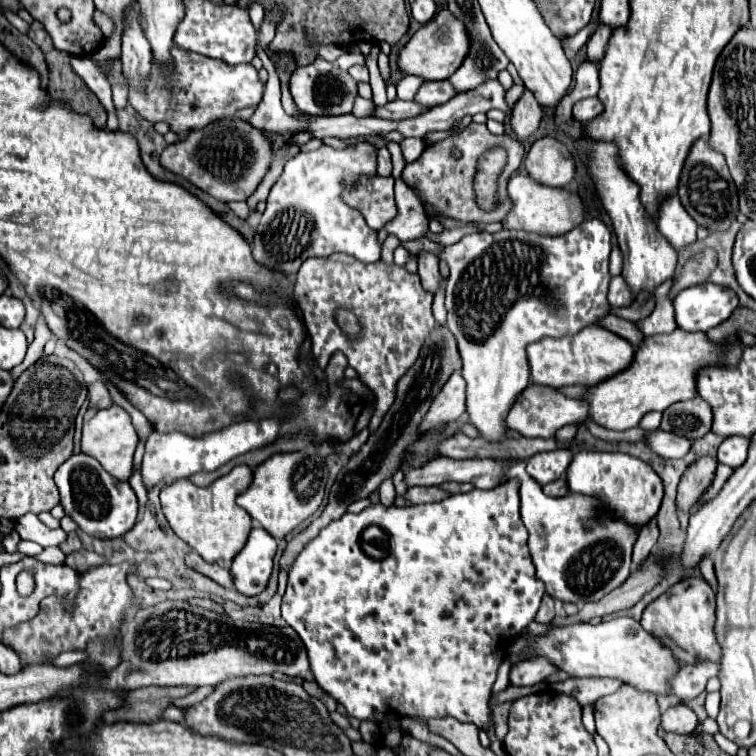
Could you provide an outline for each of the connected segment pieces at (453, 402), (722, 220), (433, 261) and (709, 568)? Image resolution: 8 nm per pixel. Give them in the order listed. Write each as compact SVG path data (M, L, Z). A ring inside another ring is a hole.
M458 371L450 375L442 391L436 395L422 429L430 429L440 423L458 421L466 413L466 383Z
M700 137L684 161L684 169L678 181L678 197L690 217L710 231L726 231L738 213L738 191L726 167L722 153L712 149L704 137Z
M428 251L418 253L418 275L426 291L434 293L440 285L440 271L438 271L438 257Z
M704 555L704 559L700 561L700 571L702 571L702 577L706 577L706 581L716 589L716 577L714 577L714 565L712 565L712 559L708 555Z

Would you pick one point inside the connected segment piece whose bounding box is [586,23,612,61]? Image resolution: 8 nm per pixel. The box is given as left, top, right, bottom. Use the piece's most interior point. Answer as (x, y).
(596, 46)

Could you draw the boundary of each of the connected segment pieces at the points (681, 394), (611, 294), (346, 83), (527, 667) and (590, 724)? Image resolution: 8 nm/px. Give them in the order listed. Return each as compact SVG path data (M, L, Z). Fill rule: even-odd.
M678 327L668 335L646 337L636 349L632 365L626 371L592 387L592 393L584 399L590 403L590 417L598 425L614 431L626 431L636 427L648 411L664 411L678 401L694 399L698 395L696 377L702 367L736 367L740 357L740 341L732 341L726 347L726 343L710 341L706 333L688 333Z
M618 275L610 281L610 291L608 291L608 301L612 307L628 307L634 301L634 293L626 285L624 277Z
M316 59L306 67L298 67L294 77L290 79L290 93L298 109L306 115L344 115L352 113L354 99L358 95L358 81L352 79L348 71L340 71L334 63L326 59Z
M536 655L534 659L520 661L518 665L510 669L510 683L512 685L536 685L536 683L546 681L556 671L558 669L554 667L554 663L550 663L550 659Z
M586 706L582 708L582 722L585 729L591 733L596 733L594 708L593 706Z

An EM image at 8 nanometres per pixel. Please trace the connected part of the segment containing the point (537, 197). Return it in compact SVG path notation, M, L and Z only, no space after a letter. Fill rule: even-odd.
M516 173L508 183L508 193L510 193L510 199L514 201L514 209L502 221L506 229L534 231L542 235L564 235L566 231L574 229L578 223L584 221L584 213L586 213L584 199L570 189L546 187L546 185L534 183L534 179L526 173Z

